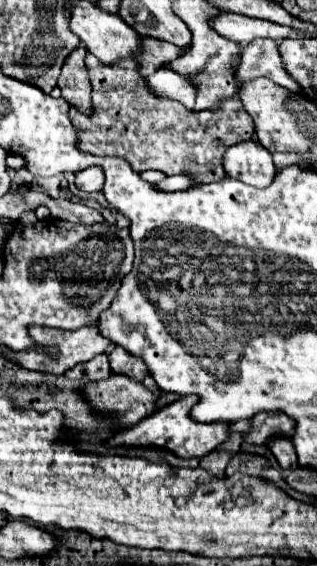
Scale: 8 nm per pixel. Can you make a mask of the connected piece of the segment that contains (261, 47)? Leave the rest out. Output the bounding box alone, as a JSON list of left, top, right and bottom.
[234,39,300,93]

